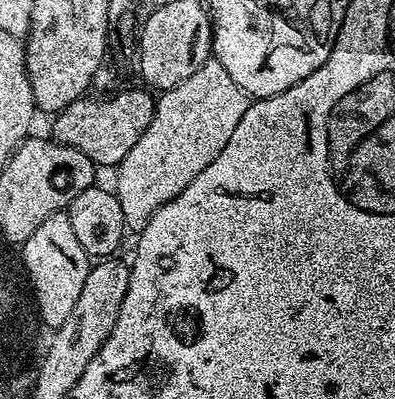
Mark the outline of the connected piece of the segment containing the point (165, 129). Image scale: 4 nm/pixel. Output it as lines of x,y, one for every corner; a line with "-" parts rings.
217,64
197,69
190,76
189,89
190,101
155,100
148,131
140,135
136,147
116,166
118,178
112,189
120,199
127,230
143,229
161,205
176,199
176,195
224,151
224,143
228,143
232,131
236,131
236,123
244,119
244,111
248,111
252,103
247,93
232,83
224,67

